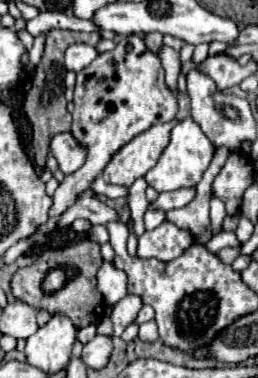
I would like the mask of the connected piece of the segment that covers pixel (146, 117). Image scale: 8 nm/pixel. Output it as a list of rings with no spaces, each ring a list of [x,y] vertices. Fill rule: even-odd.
[[[129,35],[125,41],[115,40],[115,43],[117,47],[113,51],[97,55],[89,67],[77,73],[71,135],[81,147],[85,147],[87,159],[79,171],[67,175],[65,181],[61,181],[53,195],[49,221],[33,233],[33,239],[41,239],[57,225],[61,213],[75,203],[79,193],[89,189],[91,181],[101,175],[103,167],[125,143],[157,123],[175,121],[177,95],[165,85],[165,71],[159,57],[147,49],[143,37],[139,35]]]

